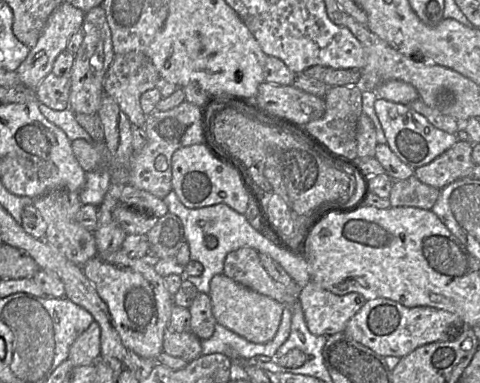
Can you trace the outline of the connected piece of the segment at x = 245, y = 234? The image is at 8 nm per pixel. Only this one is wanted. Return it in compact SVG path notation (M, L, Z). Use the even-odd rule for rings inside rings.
M173 190L166 195L163 201L167 204L168 211L178 216L183 224L185 239L189 245L190 259L203 265L201 275L186 275L200 293L209 293L212 277L223 273L227 254L242 247L251 247L259 253L269 255L300 287L304 287L311 281L310 267L305 258L298 257L296 253L269 236L264 230L254 229L244 214L236 212L227 204L219 203L202 208L189 208L179 200Z

